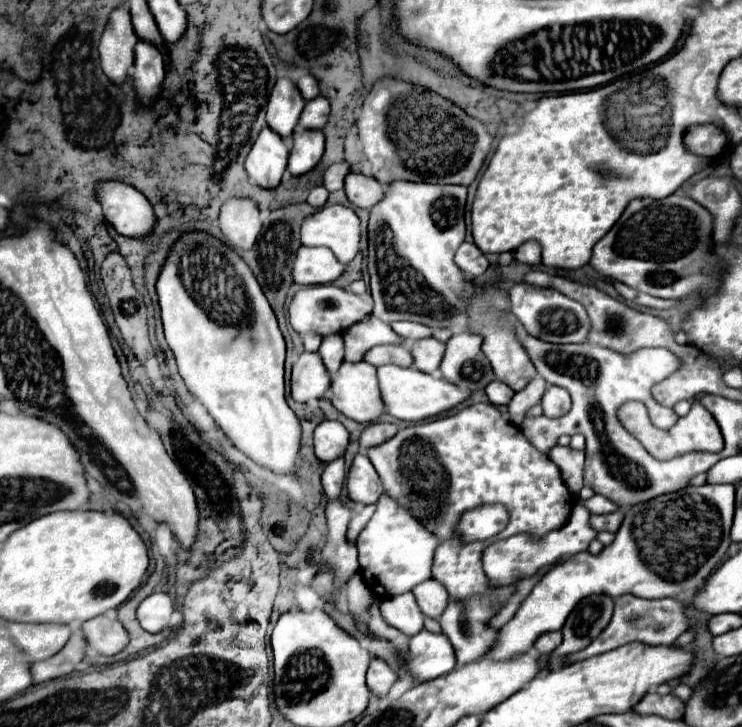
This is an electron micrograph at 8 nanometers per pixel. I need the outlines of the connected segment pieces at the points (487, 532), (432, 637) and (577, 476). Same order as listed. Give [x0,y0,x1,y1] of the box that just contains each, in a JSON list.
[[458,504,508,542],[408,630,454,684],[550,446,584,496]]

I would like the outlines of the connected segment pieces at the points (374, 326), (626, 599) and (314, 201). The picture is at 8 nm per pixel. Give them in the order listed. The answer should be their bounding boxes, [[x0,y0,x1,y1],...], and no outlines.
[[344,316,408,362],[564,596,688,664],[308,188,328,208]]

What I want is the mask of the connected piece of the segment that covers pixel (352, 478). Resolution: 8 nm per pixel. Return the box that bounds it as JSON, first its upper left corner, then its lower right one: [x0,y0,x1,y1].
[346,454,384,504]

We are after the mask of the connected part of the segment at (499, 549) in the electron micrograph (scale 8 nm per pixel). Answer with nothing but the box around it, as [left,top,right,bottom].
[482,504,598,586]

